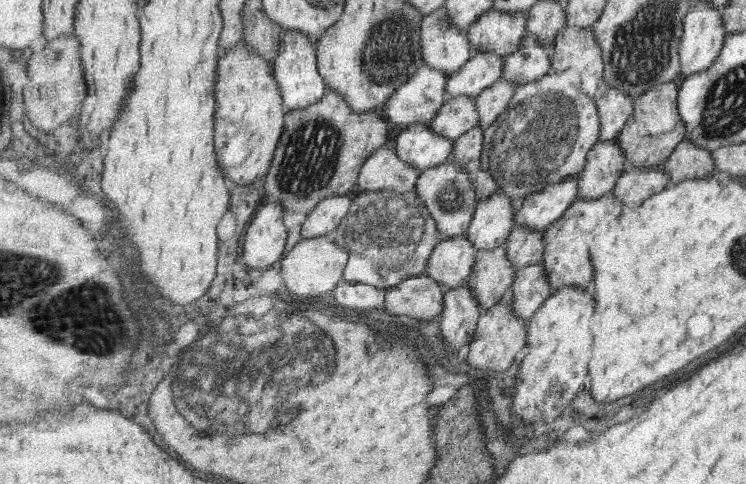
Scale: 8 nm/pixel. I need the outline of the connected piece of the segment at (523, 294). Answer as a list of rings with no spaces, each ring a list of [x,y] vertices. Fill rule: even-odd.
[[[537,264],[516,271],[509,297],[513,300],[515,316],[529,321],[552,294],[549,274],[541,264]]]

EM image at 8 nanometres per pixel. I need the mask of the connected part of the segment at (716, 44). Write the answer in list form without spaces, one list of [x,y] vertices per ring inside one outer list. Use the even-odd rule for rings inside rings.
[[[697,2],[685,18],[685,32],[681,37],[681,70],[684,75],[691,76],[708,70],[721,56],[728,31],[725,30],[724,15],[712,3]]]

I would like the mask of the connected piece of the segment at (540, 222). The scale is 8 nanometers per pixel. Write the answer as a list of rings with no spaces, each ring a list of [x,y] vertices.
[[[581,173],[561,184],[551,185],[543,192],[533,193],[519,201],[516,224],[529,230],[544,232],[559,220],[580,196]]]

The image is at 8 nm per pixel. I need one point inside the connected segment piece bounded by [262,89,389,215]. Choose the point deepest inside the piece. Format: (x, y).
(324, 147)

